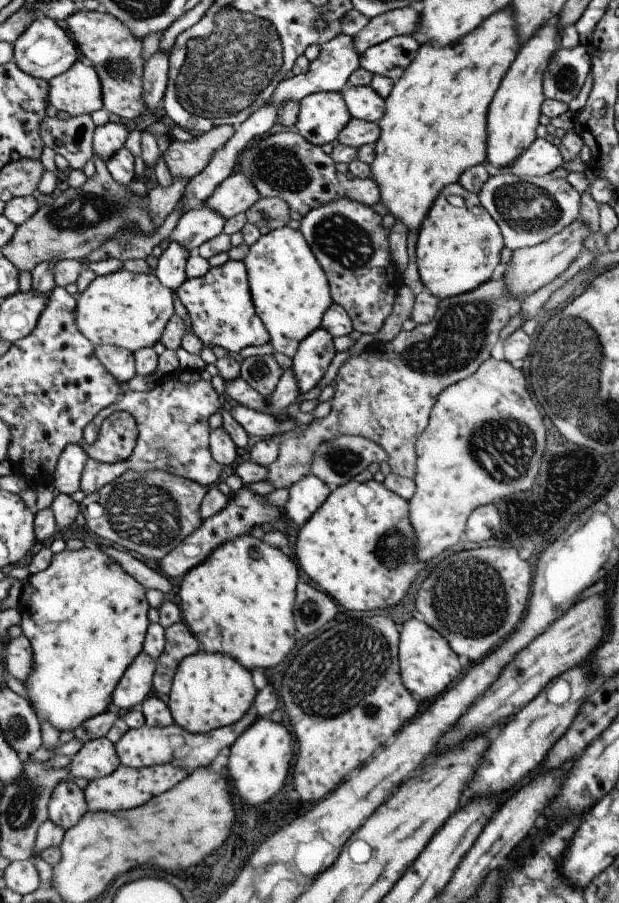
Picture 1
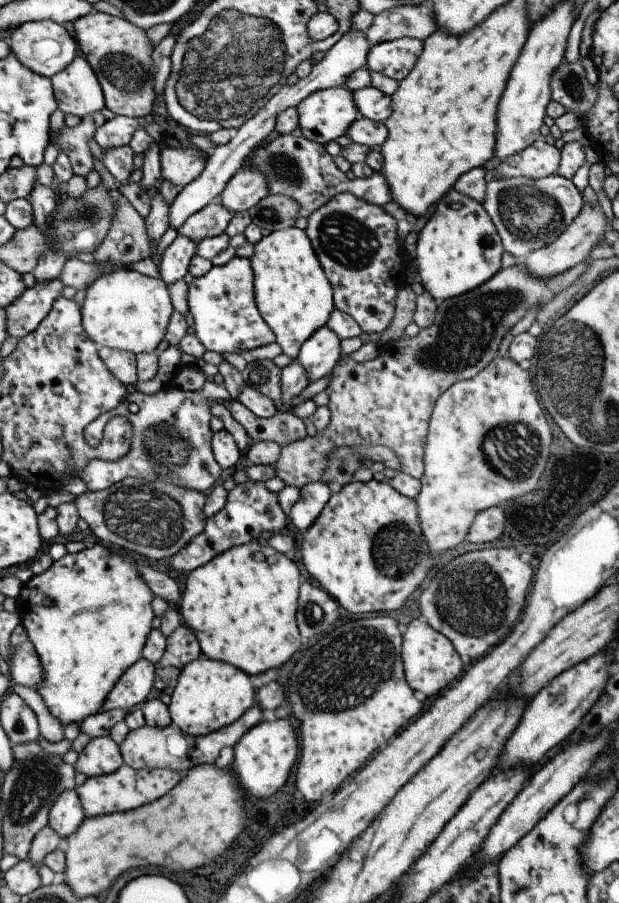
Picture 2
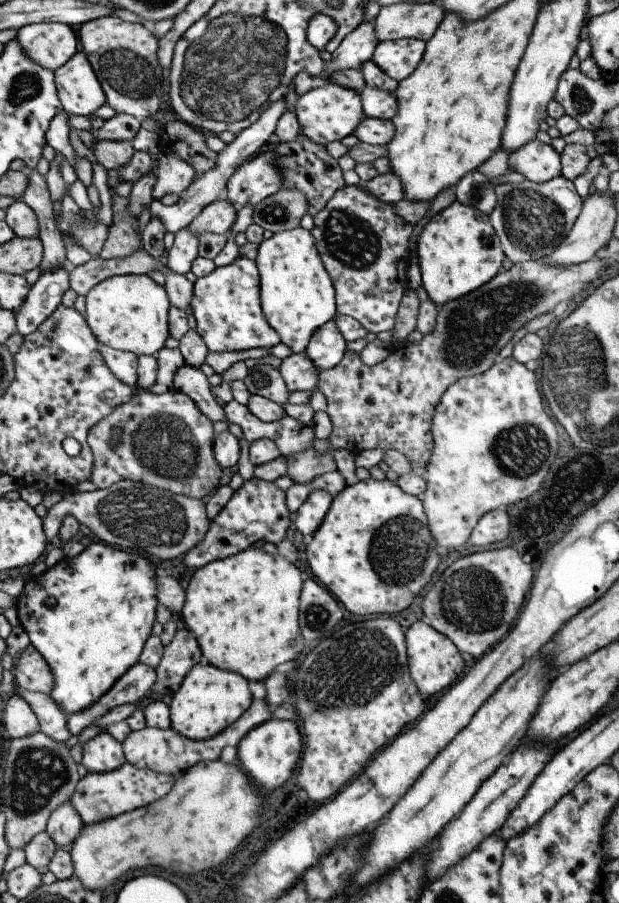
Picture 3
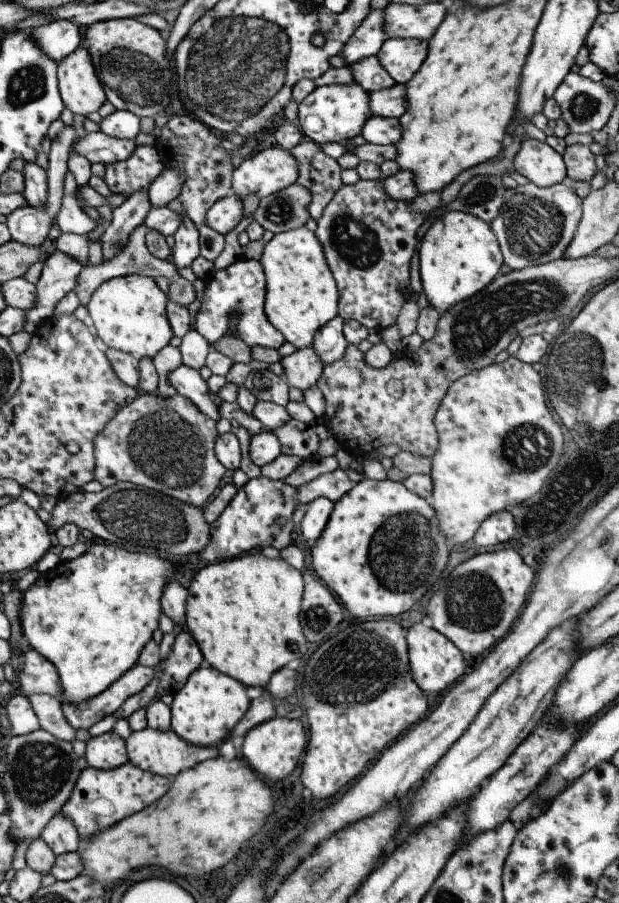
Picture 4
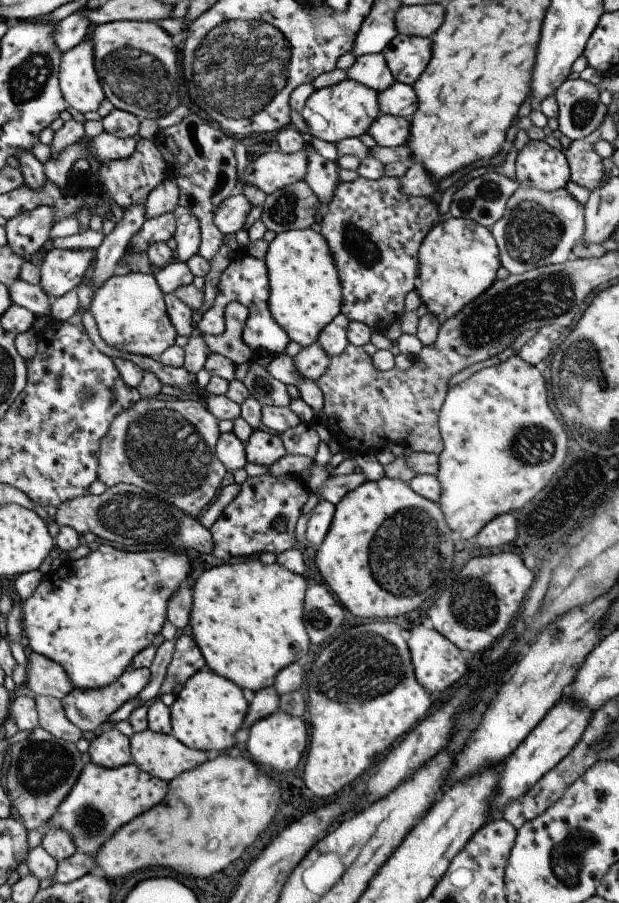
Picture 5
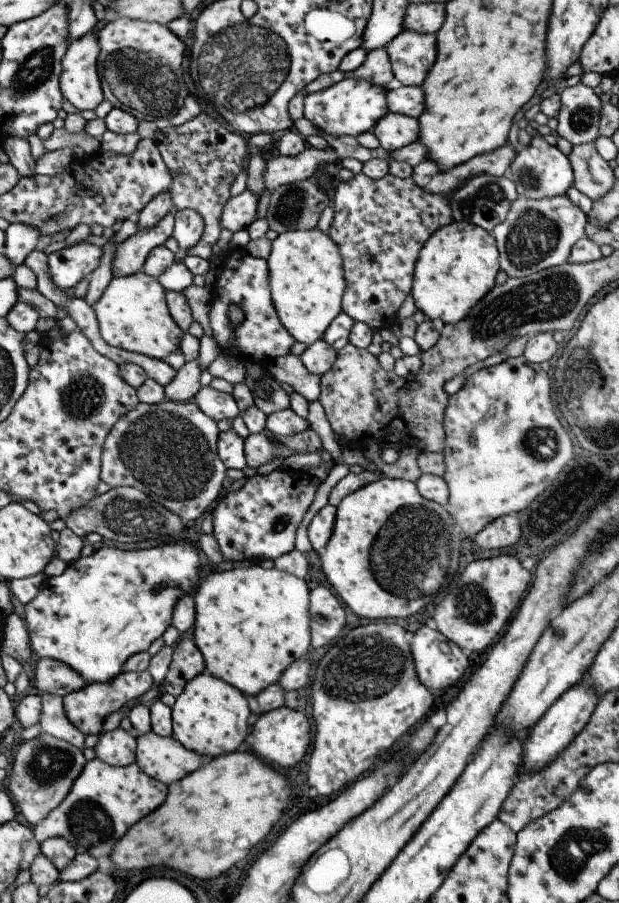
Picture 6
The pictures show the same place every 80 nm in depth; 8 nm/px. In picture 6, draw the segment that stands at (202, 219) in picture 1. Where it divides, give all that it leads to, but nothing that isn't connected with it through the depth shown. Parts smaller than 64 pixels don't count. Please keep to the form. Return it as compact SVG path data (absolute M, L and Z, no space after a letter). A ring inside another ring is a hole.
M247 188L227 199L220 212L220 228L229 232L246 229L256 219L257 202L258 196Z

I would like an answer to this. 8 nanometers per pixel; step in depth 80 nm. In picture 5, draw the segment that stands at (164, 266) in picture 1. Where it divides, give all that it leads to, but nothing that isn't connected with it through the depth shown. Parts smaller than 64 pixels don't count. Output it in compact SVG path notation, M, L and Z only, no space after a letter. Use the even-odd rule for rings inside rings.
M177 205L172 214L175 220L175 230L172 236L176 242L175 256L177 260L185 262L198 249L200 224L187 207Z

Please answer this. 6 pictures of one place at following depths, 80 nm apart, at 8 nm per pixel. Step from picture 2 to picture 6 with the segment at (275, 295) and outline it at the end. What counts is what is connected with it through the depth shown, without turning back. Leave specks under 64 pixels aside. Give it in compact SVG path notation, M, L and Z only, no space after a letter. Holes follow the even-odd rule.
M317 227L309 230L284 231L270 242L270 253L265 261L270 297L279 322L297 342L305 346L321 339L329 323L342 311L342 296L346 284L337 245Z

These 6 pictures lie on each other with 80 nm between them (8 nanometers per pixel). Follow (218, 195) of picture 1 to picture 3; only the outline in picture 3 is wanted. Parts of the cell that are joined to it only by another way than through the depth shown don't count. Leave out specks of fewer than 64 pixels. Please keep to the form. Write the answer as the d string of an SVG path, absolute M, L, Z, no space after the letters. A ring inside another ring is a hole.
M271 146L246 160L227 179L223 198L236 210L257 204L282 188L282 176L277 173L276 154Z

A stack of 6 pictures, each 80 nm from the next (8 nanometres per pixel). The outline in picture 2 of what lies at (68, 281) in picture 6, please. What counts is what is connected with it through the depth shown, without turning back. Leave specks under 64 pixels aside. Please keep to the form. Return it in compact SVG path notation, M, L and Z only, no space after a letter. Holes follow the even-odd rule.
M59 278L36 282L31 288L23 290L13 304L5 306L3 312L7 337L21 339L33 332L53 307L55 298L62 294L63 287Z

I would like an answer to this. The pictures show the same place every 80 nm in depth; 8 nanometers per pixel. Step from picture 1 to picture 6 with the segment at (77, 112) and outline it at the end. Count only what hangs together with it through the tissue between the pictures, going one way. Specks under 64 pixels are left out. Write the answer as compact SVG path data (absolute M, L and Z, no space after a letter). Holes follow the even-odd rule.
M86 32L72 40L62 56L58 85L77 111L93 110L104 100L95 63L100 48L96 34Z

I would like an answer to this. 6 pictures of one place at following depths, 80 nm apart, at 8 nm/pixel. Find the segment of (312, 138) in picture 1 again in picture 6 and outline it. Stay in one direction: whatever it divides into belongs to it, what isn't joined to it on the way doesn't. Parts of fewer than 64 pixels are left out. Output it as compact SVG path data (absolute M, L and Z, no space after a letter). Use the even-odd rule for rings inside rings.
M345 76L325 90L305 94L302 98L303 118L310 120L315 132L321 136L356 137L361 132L371 132L372 126L389 112L386 105L387 89L362 78Z

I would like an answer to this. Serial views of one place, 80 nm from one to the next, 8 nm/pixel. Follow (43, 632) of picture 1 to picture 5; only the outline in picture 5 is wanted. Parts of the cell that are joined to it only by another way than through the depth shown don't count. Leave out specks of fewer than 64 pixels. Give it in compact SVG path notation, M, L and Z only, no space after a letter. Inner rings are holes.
M101 544L97 550L91 550L88 555L77 560L66 560L57 570L47 571L42 574L39 584L33 592L21 602L22 605L22 632L24 646L28 652L33 652L51 659L63 668L64 673L70 678L75 689L96 689L111 684L119 675L130 666L131 659L144 648L151 645L153 636L159 633L166 621L166 604L171 595L180 587L185 586L187 576L192 572L192 563L187 559L187 552L171 552L171 550L151 550L140 552L127 552L117 550L107 544Z

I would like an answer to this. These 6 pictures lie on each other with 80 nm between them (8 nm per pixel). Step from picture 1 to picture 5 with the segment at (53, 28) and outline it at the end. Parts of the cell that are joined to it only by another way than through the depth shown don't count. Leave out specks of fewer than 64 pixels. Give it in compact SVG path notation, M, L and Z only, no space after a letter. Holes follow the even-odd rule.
M83 8L77 9L66 18L57 22L53 36L60 54L85 38L90 24L85 14L86 12Z

